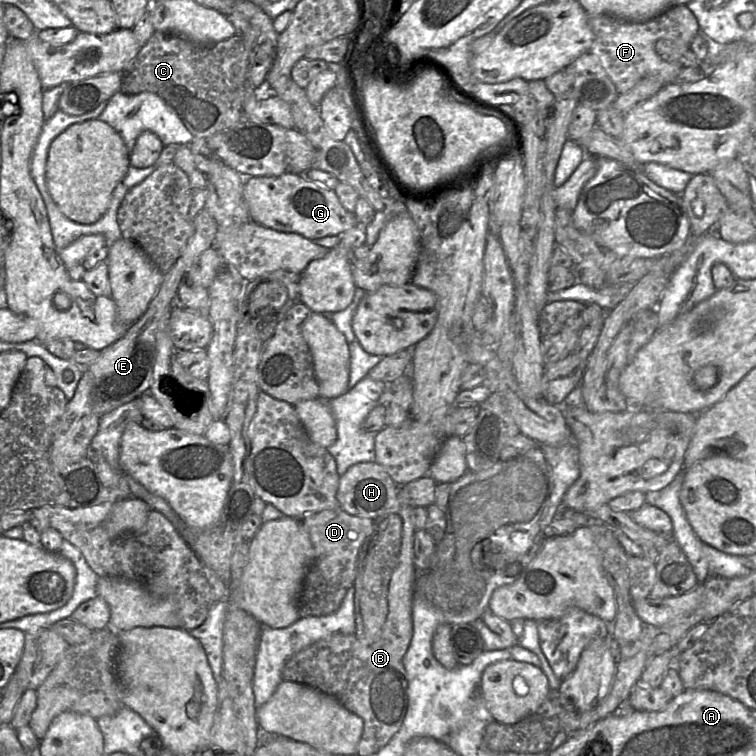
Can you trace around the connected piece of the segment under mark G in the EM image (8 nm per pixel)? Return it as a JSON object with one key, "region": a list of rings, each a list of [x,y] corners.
{"region":[[[303,174],[247,177],[243,197],[252,221],[277,231],[298,233],[311,240],[340,236],[359,224],[355,214],[341,205],[333,189],[316,184]]]}

